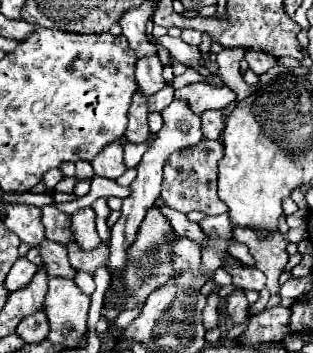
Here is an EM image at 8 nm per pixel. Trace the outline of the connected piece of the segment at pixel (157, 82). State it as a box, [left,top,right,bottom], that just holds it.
[135,56,165,96]

